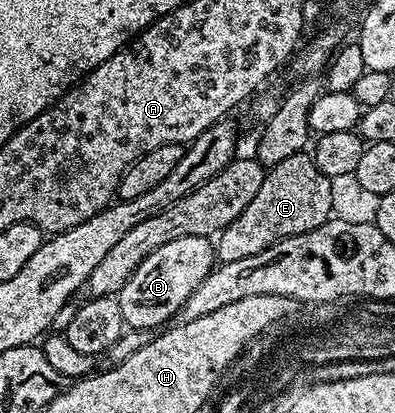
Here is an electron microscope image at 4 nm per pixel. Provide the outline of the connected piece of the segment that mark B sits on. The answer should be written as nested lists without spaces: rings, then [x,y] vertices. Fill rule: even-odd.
[[[179,237],[179,241],[167,241],[167,245],[159,245],[155,253],[151,253],[137,266],[135,273],[123,285],[123,289],[116,296],[115,302],[121,306],[121,315],[126,319],[130,328],[147,331],[161,329],[172,320],[173,314],[203,285],[203,281],[215,266],[215,247],[206,237]]]

